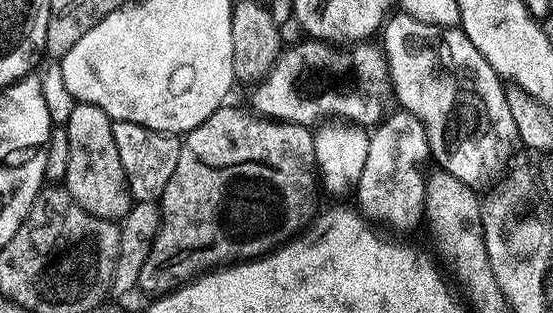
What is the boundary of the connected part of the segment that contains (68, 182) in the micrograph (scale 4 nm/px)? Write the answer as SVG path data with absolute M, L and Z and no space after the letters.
M77 102L74 109L71 110L69 120L63 126L67 130L68 143L67 174L63 181L63 187L69 191L71 198L75 198L75 202L79 202L79 206L83 206L83 210L104 220L120 221L129 213L131 197L129 183L123 174L123 162L119 162L119 149L115 146L113 121L109 119L106 112L99 110L99 106Z

